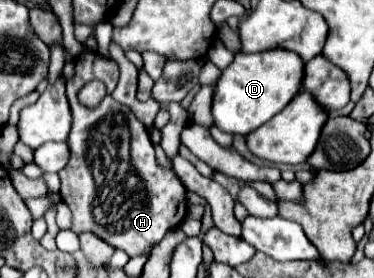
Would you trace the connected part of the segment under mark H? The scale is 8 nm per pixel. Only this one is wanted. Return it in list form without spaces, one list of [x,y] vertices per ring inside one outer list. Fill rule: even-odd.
[[[83,50],[75,58],[75,74],[67,80],[67,98],[73,112],[73,128],[69,134],[69,148],[71,160],[59,172],[61,176],[61,198],[73,212],[73,232],[93,232],[105,242],[115,248],[123,248],[131,258],[139,256],[147,246],[161,242],[167,232],[180,225],[187,215],[187,207],[182,203],[186,201],[187,190],[181,186],[181,180],[173,170],[165,170],[157,164],[153,144],[149,140],[147,128],[135,118],[135,114],[113,100],[111,92],[115,90],[119,80],[119,66],[115,60],[105,58],[97,52]],[[85,80],[101,80],[107,86],[107,94],[99,106],[87,108],[77,100],[77,92],[87,84]]]

